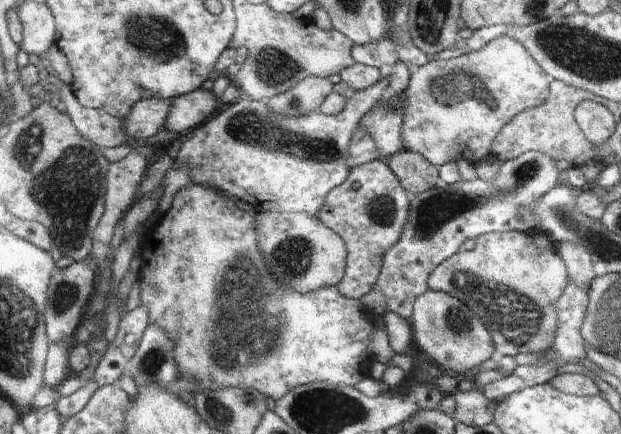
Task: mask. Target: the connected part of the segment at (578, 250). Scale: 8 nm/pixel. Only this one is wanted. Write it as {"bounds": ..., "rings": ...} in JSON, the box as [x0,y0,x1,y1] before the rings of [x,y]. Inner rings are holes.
{"bounds":[558,243,596,291],"rings":[[[561,243],[558,245],[558,253],[568,267],[569,280],[574,280],[578,288],[588,291],[592,281],[596,278],[594,264],[588,250],[580,244]]]}

